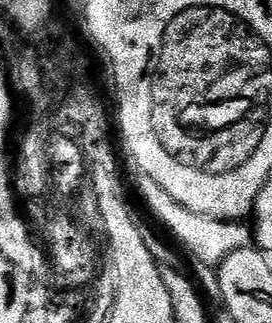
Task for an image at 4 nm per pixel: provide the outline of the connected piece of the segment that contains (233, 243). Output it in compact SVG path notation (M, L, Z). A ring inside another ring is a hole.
M143 177L140 182L139 193L143 196L144 203L151 208L152 215L155 216L201 264L217 267L226 257L233 255L233 251L241 251L252 244L253 229L250 224L244 223L243 221L218 221L212 217L197 215L193 211L189 211L189 207L181 207L181 203L177 203L177 199L173 199L173 195L169 195L169 191L157 187L157 183L153 183L151 177Z

